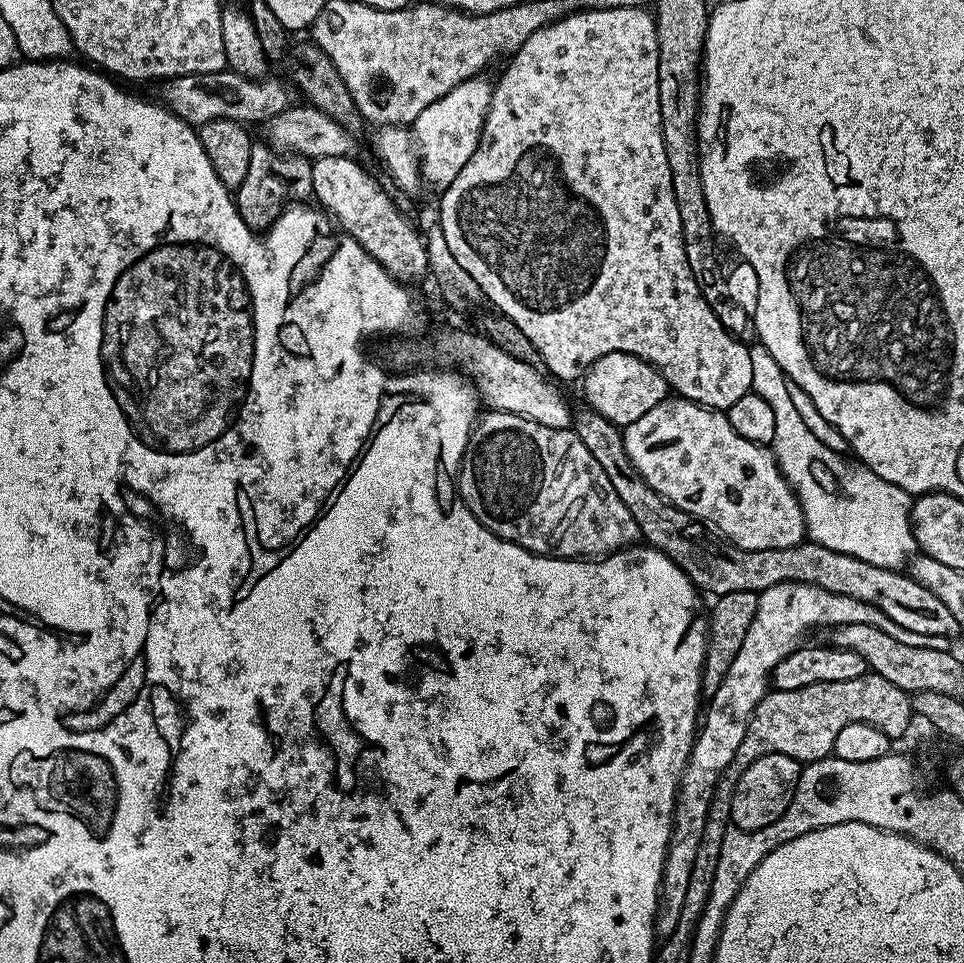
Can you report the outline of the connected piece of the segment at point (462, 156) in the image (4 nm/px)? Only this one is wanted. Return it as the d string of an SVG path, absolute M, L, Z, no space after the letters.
M473 78L454 86L450 94L430 102L422 114L410 126L411 135L418 149L420 170L425 181L428 180L437 190L448 187L454 178L470 162L474 150L480 145L480 135L484 129L484 119L490 106L493 85L487 84L484 78Z

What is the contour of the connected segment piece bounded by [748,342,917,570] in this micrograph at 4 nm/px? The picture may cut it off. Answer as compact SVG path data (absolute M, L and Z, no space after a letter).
M756 342L749 347L748 353L752 391L764 396L766 402L770 402L770 410L774 410L774 438L770 451L802 506L807 539L874 566L903 569L917 551L912 533L913 497L902 490L902 486L878 478L874 470L851 455L835 452L830 446L818 442L818 438L810 434L810 426L802 422L802 414L798 414L790 398L790 381L778 362L774 362L770 350Z

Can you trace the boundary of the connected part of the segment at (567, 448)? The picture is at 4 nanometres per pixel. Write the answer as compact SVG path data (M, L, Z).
M488 410L472 425L472 433L468 439L468 445L464 451L464 457L460 463L460 475L458 477L458 491L464 500L464 505L478 518L482 526L486 526L495 536L503 540L509 540L520 544L526 550L536 552L540 556L560 556L563 560L582 560L585 558L603 558L611 556L614 552L620 552L624 548L631 548L641 539L638 530L638 522L630 518L630 510L626 510L626 502L618 498L614 486L610 486L610 478L606 478L606 470L598 466L597 460L590 455L590 450L582 446L582 438L572 428L551 428L550 426L538 426L538 422L530 422L518 414Z

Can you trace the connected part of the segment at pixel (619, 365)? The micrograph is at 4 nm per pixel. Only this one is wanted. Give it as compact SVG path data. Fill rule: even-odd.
M625 352L606 354L595 360L591 368L584 373L583 384L584 396L588 399L587 407L593 412L602 414L602 418L617 426L638 422L642 414L654 410L654 406L658 406L670 396L666 378L653 364Z

